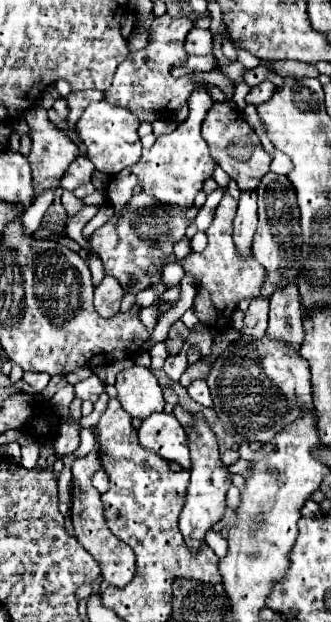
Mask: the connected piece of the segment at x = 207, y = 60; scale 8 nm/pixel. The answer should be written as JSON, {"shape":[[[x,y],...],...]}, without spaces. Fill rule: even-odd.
{"shape":[[[191,55],[185,65],[179,65],[173,69],[173,75],[179,77],[179,75],[187,75],[187,73],[193,73],[193,71],[211,71],[217,67],[217,61],[213,55],[205,55],[205,57],[195,57]]]}

